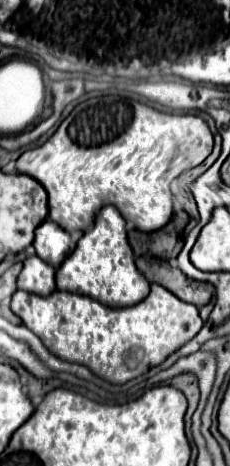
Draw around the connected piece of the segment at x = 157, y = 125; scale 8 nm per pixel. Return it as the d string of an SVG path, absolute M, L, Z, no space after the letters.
M103 95L81 101L41 147L29 149L17 159L17 171L37 179L45 187L49 195L49 217L69 233L91 229L97 211L105 205L119 209L127 229L157 231L167 225L173 215L171 181L205 161L211 149L213 133L199 115L161 113L133 99Z

